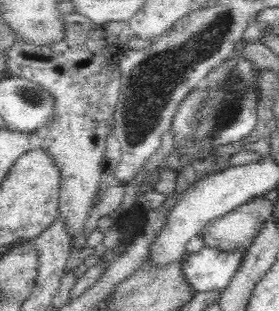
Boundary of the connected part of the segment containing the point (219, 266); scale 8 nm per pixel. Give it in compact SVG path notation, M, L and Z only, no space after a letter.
M204 246L198 252L189 253L183 262L183 276L196 292L222 292L241 267L245 253L241 248L227 252Z

